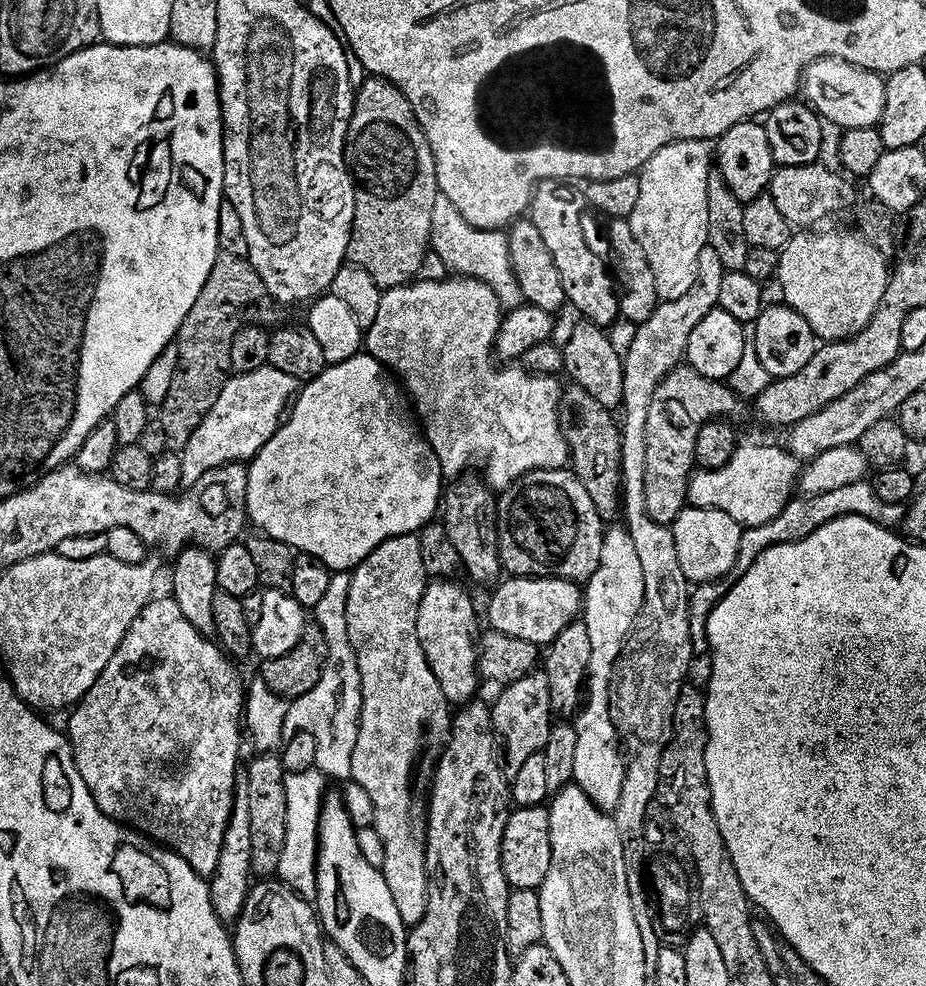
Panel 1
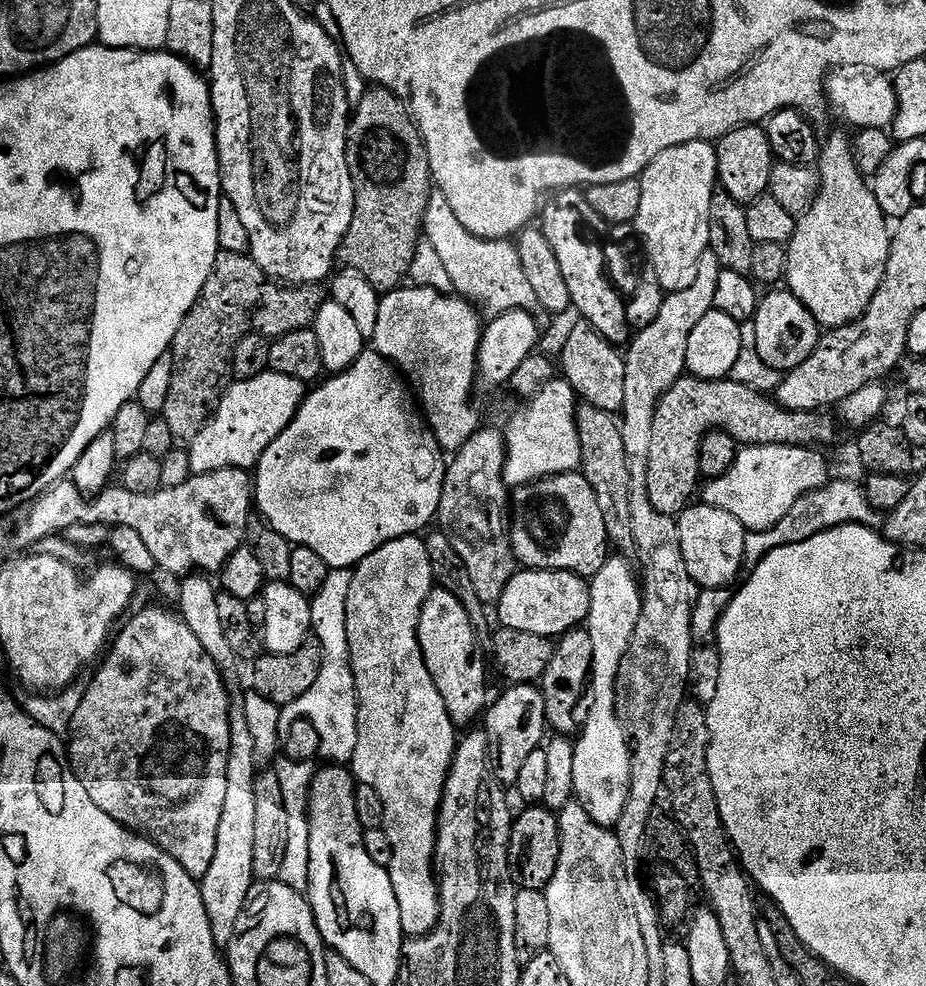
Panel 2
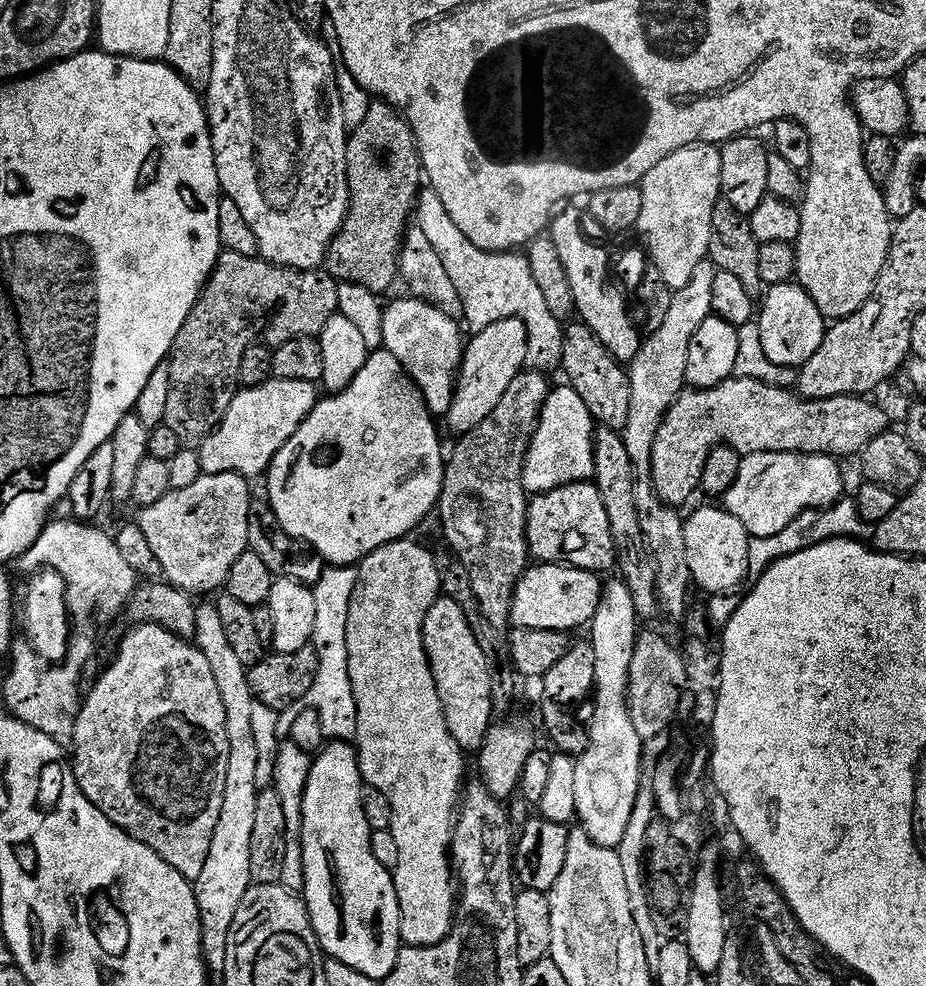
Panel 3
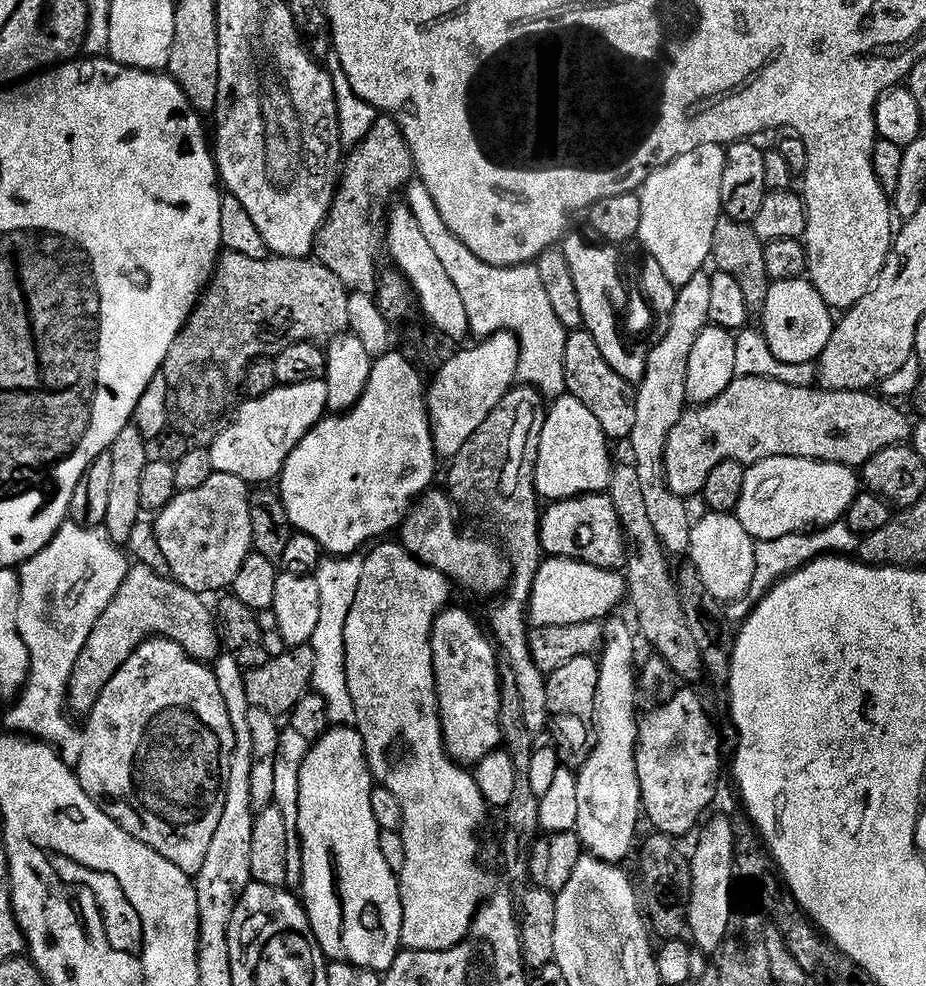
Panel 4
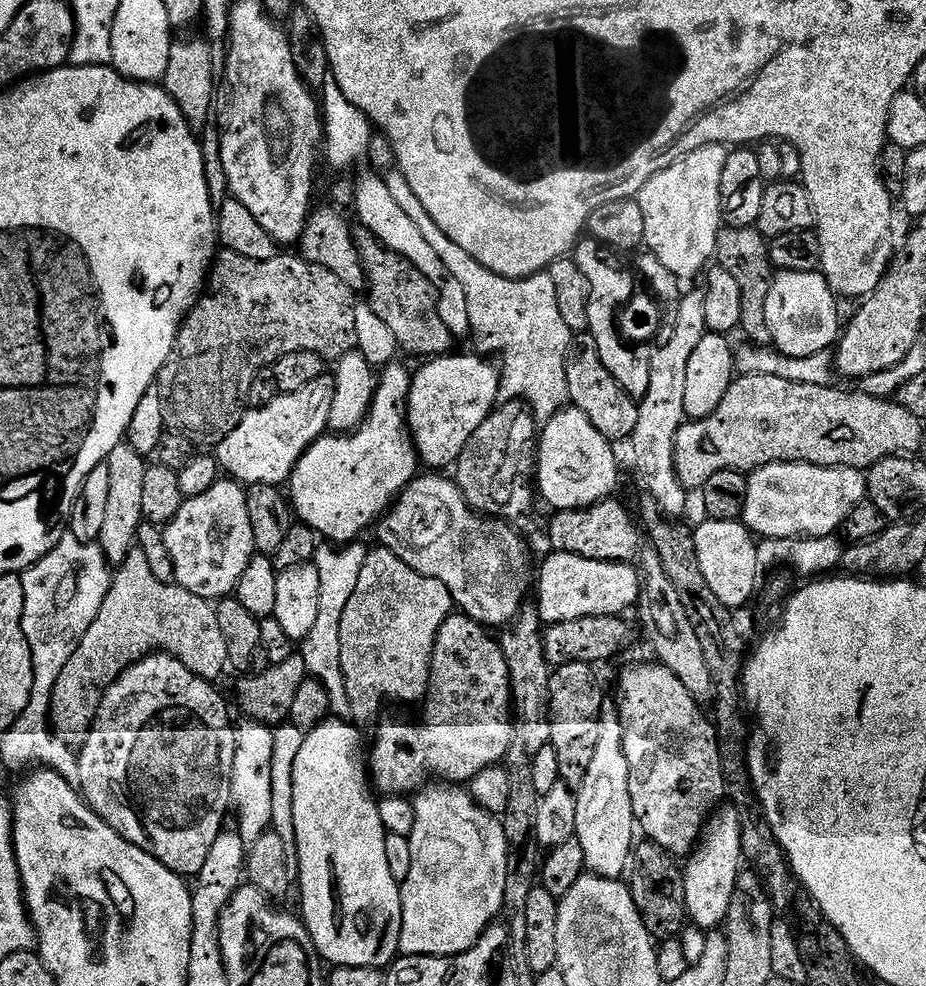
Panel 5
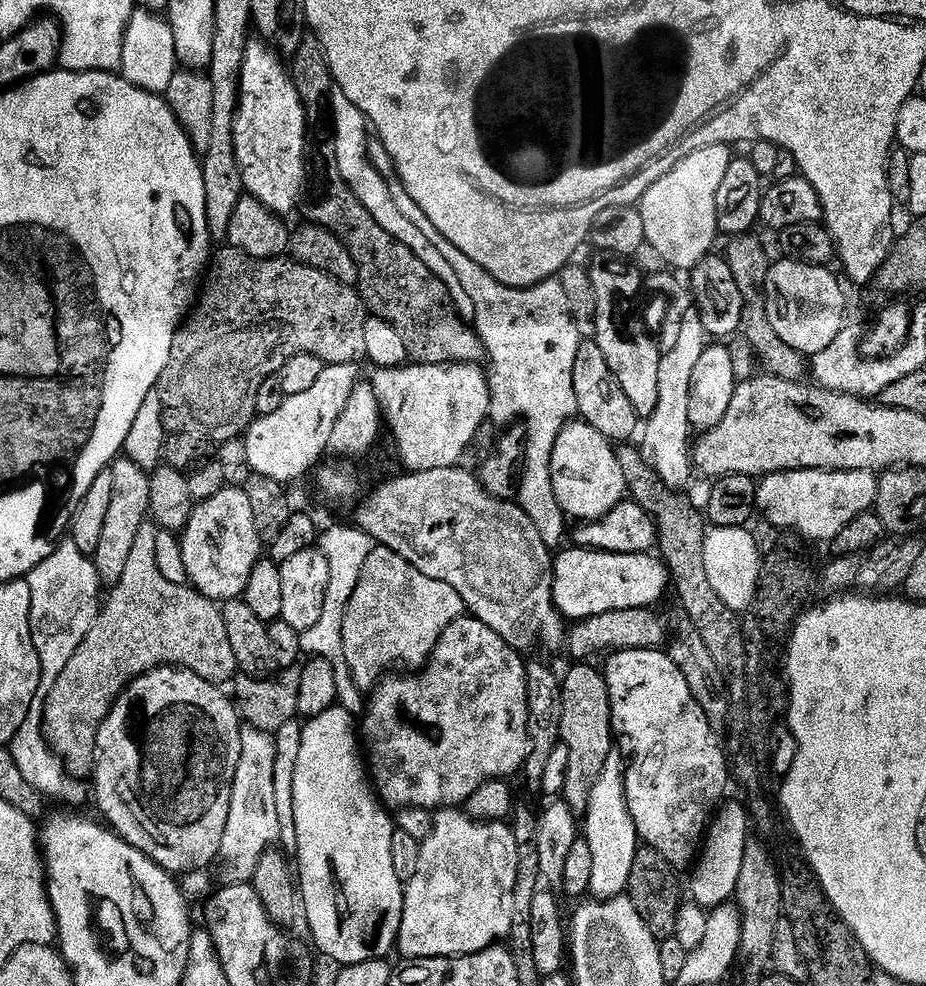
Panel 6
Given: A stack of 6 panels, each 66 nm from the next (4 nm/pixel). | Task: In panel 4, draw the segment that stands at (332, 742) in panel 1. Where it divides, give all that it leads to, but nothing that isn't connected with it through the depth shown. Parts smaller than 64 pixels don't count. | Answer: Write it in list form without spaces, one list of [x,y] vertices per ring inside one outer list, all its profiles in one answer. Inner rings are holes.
[[[328,556],[321,559],[315,572],[318,582],[318,627],[310,641],[314,650],[314,674],[312,688],[315,695],[326,702],[328,719],[336,726],[352,726],[356,723],[354,702],[350,702],[350,686],[346,686],[346,618],[350,618],[350,606],[354,606],[354,597],[358,594],[358,585],[362,582],[364,556]]]

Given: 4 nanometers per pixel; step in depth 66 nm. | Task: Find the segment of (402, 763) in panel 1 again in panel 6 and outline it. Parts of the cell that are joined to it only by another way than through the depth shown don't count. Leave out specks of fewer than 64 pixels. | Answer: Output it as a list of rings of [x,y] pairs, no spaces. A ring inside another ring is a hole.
[[[377,546],[370,558],[366,558],[366,566],[362,566],[362,578],[358,578],[358,586],[346,606],[342,622],[342,650],[346,650],[346,666],[350,666],[353,682],[361,693],[368,694],[385,676],[397,670],[404,670],[404,667],[423,669],[442,634],[465,612],[454,586],[446,586],[446,582],[438,582],[438,578],[426,578],[422,570],[394,554],[394,550]],[[445,808],[437,811],[432,817],[432,833],[422,841],[420,845],[420,857],[418,858],[418,874],[414,874],[414,878],[410,878],[404,884],[404,909],[402,910],[402,926],[400,927],[400,938],[398,941],[398,952],[401,952],[405,957],[405,961],[411,962],[414,960],[429,960],[430,958],[438,958],[439,956],[469,956],[470,954],[478,954],[482,950],[493,947],[497,942],[504,942],[512,935],[512,919],[514,918],[514,890],[518,882],[518,842],[514,842],[514,834],[511,827],[504,822],[481,822],[472,819],[467,811],[457,810],[456,808]]]

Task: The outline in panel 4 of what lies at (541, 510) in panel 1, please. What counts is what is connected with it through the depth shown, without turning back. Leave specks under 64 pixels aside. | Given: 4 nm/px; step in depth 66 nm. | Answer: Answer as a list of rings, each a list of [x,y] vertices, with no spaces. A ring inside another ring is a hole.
[[[602,492],[549,503],[540,518],[540,546],[549,557],[570,558],[599,568],[620,570],[626,564],[626,541],[618,510]]]

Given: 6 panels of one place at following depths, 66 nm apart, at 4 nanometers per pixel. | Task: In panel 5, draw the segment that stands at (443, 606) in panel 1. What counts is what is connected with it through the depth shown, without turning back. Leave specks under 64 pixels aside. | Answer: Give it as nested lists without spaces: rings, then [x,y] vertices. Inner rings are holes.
[[[463,614],[446,618],[432,651],[432,676],[428,679],[428,695],[422,704],[424,721],[407,724],[404,720],[385,719],[375,729],[376,741],[370,744],[370,780],[377,793],[384,796],[412,794],[429,778],[464,786],[482,770],[497,767],[503,761],[500,759],[507,754],[512,736],[514,740],[512,682],[499,639],[488,632],[491,631],[485,625]]]

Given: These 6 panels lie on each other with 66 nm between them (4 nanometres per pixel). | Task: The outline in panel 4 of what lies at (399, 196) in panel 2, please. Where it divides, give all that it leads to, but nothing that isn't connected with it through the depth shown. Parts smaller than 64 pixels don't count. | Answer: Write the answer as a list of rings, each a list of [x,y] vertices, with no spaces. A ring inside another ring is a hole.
[[[388,116],[377,118],[360,144],[347,153],[328,221],[316,235],[314,256],[322,266],[326,266],[326,270],[330,270],[330,274],[336,275],[349,293],[376,295],[382,275],[382,232],[376,229],[376,196],[384,200],[396,191],[397,195],[413,176],[412,154],[406,138]]]

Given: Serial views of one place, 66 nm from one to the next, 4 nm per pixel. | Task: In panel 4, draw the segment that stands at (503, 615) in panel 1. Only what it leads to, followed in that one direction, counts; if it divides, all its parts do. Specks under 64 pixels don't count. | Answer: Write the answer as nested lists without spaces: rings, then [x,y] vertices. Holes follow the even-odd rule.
[[[553,556],[545,559],[540,565],[538,574],[534,578],[534,590],[530,594],[528,603],[528,618],[535,627],[542,626],[574,626],[574,622],[603,621],[611,617],[612,612],[620,603],[626,600],[626,580],[619,571],[611,568],[590,566],[586,562],[578,562],[570,558]]]

